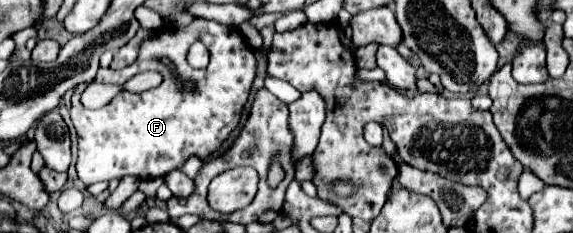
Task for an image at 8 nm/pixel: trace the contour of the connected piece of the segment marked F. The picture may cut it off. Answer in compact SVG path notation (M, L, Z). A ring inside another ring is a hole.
M199 17L187 27L159 29L157 35L141 43L139 57L133 65L119 71L101 69L95 81L123 85L133 75L149 69L163 75L159 87L139 95L131 95L123 89L109 105L97 111L85 109L81 105L81 93L73 93L71 119L79 139L77 175L85 185L123 179L127 175L149 181L181 169L191 155L201 161L209 159L239 125L257 75L257 57L247 41L239 41L237 27ZM197 39L201 39L211 53L211 61L205 69L193 69L187 63L187 51ZM159 57L169 57L175 69L159 63ZM183 83L193 83L193 87L183 89Z

